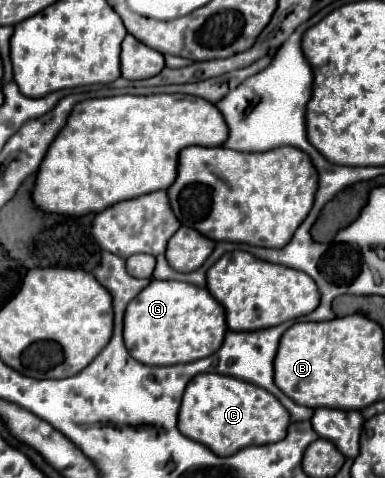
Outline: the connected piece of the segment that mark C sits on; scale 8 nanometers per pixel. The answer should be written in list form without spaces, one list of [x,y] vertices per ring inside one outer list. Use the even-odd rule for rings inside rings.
[[[200,373],[188,383],[184,391],[178,429],[188,439],[208,447],[214,455],[226,457],[248,445],[282,441],[286,437],[288,421],[288,411],[272,393],[266,393],[266,389],[228,375]]]

